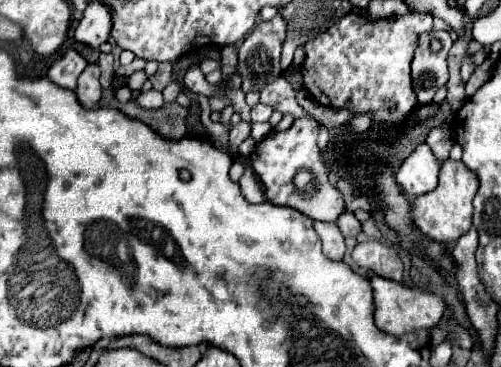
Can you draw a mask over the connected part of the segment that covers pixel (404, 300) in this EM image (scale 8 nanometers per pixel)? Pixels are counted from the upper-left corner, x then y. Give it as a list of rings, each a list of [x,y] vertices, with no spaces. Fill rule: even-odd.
[[[372,276],[370,282],[372,282],[372,290],[374,290],[374,304],[376,304],[374,320],[376,320],[376,326],[386,334],[400,336],[400,334],[420,330],[420,328],[430,330],[440,322],[440,318],[446,310],[444,298],[440,298],[432,292],[414,290],[414,288],[408,288],[400,282],[392,282],[392,280],[386,280],[380,276]]]

